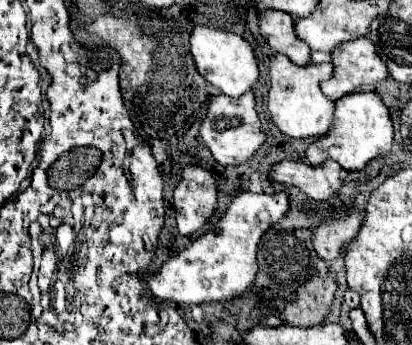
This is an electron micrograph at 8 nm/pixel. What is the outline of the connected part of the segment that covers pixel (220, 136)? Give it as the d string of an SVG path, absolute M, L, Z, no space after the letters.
M245 91L245 95L233 99L225 95L217 95L209 101L207 115L199 127L199 135L209 147L213 159L221 165L241 165L245 163L265 141L265 133L261 129L261 121L255 111L253 91Z

